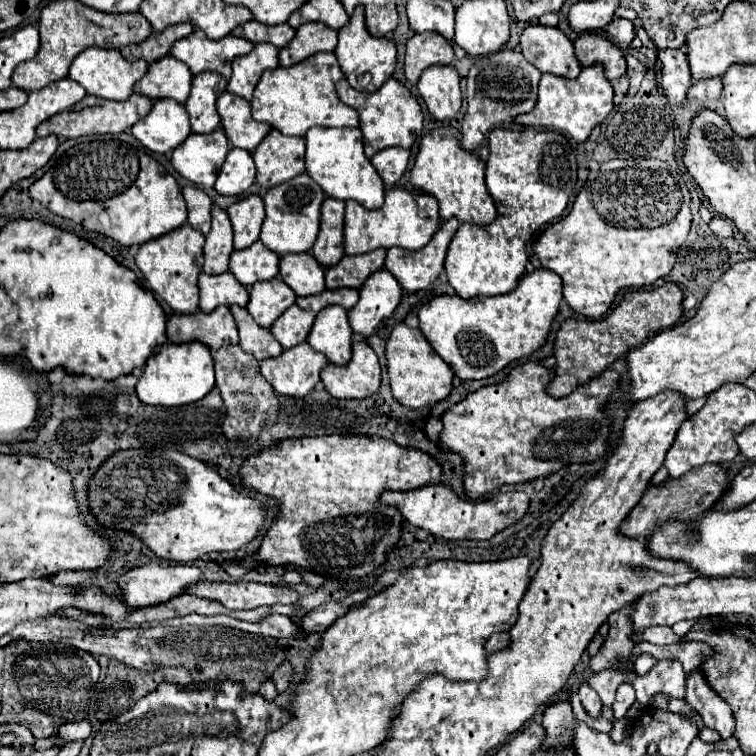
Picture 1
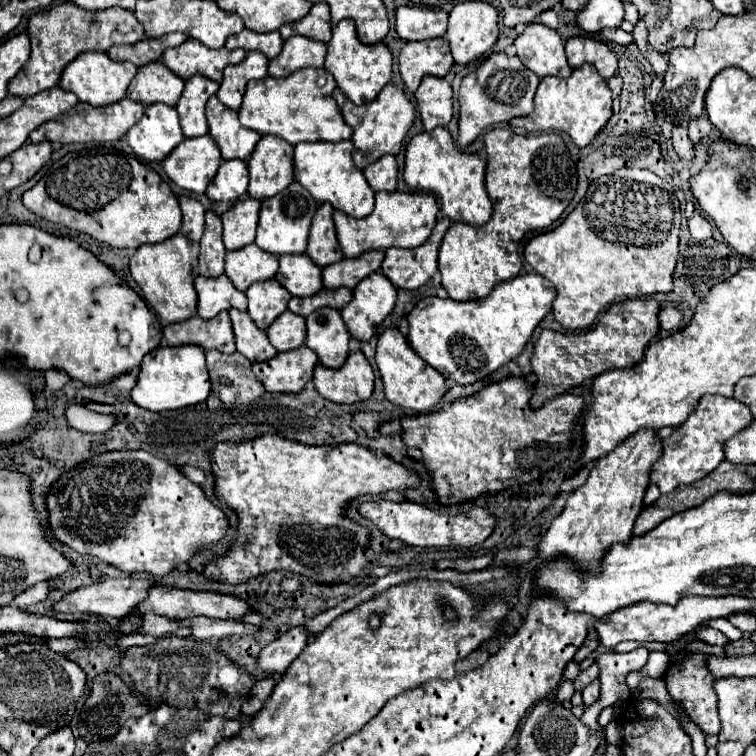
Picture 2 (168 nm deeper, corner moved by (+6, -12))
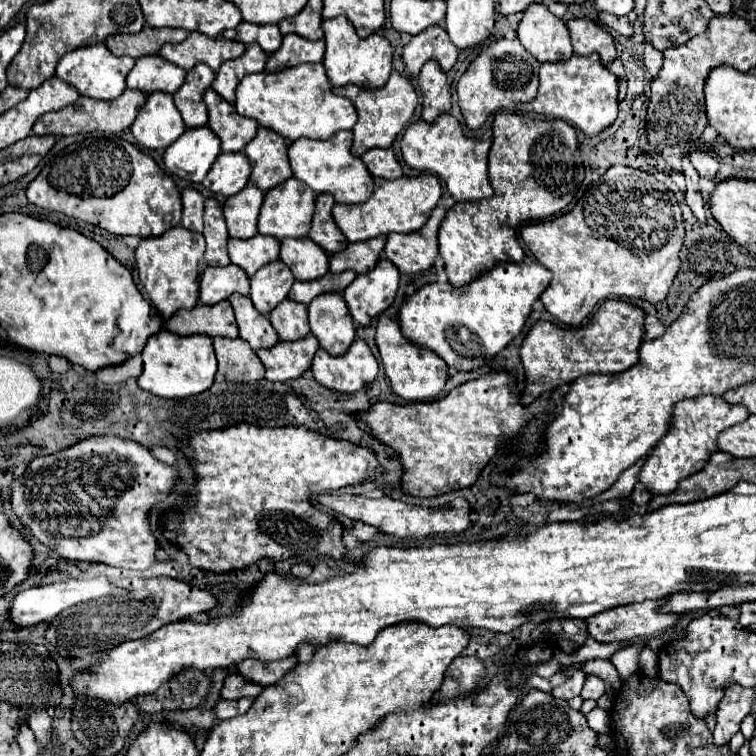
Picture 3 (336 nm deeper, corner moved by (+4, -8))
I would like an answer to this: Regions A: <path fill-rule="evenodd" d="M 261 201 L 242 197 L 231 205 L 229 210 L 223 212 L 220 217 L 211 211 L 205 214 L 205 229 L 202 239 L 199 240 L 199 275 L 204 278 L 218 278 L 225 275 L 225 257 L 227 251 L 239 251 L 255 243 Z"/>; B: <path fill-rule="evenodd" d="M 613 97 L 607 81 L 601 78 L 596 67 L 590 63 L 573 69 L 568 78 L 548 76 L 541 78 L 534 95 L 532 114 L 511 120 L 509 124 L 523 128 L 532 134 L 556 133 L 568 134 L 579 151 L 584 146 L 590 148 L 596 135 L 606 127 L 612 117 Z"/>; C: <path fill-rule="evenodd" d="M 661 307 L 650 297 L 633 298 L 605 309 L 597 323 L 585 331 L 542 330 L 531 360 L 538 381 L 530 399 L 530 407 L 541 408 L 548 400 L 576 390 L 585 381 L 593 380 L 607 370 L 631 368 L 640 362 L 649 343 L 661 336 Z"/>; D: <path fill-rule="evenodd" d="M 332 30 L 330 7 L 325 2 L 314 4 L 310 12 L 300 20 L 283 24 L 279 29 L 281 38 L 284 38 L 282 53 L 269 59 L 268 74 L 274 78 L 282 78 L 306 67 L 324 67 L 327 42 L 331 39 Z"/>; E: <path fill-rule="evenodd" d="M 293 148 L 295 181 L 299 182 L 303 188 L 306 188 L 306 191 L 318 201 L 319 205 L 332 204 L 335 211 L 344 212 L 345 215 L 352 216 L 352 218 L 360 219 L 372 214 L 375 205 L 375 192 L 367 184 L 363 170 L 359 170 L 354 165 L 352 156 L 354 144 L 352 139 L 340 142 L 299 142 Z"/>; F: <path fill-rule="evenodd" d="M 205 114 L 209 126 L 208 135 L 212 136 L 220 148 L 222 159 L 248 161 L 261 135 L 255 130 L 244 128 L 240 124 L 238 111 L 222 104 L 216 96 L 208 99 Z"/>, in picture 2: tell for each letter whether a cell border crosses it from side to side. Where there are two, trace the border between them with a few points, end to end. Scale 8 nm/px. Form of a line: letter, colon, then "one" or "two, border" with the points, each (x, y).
A: two, border (220, 217), (222, 243), (226, 251)
B: one
C: one
D: two, border (284, 41), (290, 36), (298, 34), (319, 39), (326, 43)
E: one
F: one

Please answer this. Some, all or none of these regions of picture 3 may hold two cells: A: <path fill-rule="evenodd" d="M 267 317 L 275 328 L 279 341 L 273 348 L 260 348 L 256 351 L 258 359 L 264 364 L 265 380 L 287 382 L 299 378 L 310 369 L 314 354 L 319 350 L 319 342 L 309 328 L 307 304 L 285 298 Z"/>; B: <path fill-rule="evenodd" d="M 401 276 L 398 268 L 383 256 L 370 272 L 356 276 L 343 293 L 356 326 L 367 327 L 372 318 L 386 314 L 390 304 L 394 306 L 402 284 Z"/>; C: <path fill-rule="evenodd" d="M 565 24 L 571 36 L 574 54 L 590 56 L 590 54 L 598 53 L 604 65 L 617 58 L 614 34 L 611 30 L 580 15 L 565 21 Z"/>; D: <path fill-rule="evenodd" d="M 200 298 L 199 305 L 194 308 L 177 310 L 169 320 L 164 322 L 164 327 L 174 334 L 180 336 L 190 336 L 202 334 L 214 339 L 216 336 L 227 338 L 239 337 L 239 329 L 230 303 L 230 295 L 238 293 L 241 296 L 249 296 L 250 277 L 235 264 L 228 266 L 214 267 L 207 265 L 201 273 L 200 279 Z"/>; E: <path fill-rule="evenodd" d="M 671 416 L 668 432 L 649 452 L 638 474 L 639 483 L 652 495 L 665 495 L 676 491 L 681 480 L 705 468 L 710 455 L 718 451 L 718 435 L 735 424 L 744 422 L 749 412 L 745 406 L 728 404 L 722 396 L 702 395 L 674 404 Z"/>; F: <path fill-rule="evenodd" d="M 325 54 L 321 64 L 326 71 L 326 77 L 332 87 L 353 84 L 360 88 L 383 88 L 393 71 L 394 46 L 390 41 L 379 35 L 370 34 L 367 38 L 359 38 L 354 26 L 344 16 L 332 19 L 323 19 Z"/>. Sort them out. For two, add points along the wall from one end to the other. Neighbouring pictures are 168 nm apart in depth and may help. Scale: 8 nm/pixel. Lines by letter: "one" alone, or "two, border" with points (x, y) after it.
A: two, border (310, 333), (308, 332), (295, 340), (279, 341)
B: one
C: one
D: two, border (228, 300), (223, 299), (211, 305), (200, 302)
E: one
F: one

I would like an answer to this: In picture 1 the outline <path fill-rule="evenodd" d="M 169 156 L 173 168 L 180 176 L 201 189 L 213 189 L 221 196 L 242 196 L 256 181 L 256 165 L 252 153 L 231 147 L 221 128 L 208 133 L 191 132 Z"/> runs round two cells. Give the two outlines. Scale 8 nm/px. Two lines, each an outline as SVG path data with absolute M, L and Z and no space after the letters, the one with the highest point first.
M217 128L208 133L191 132L169 156L180 176L201 189L213 189L230 150L226 134Z
M231 147L213 190L221 196L242 196L255 181L256 165L252 153Z

